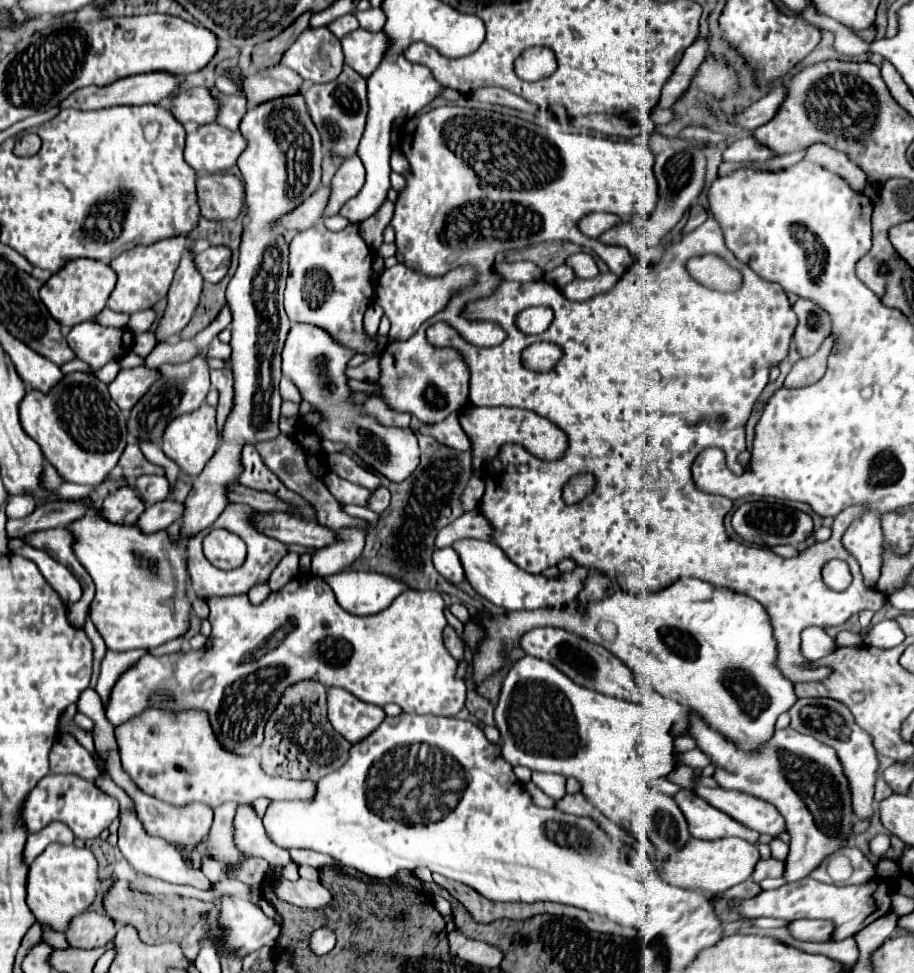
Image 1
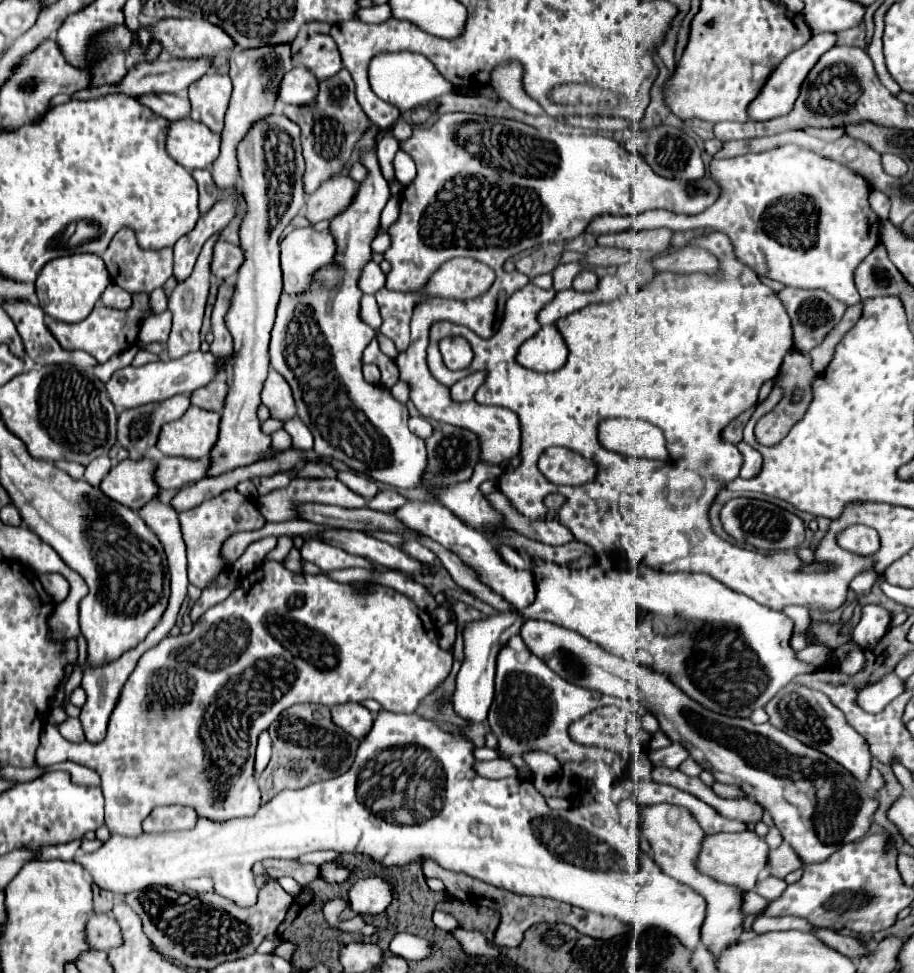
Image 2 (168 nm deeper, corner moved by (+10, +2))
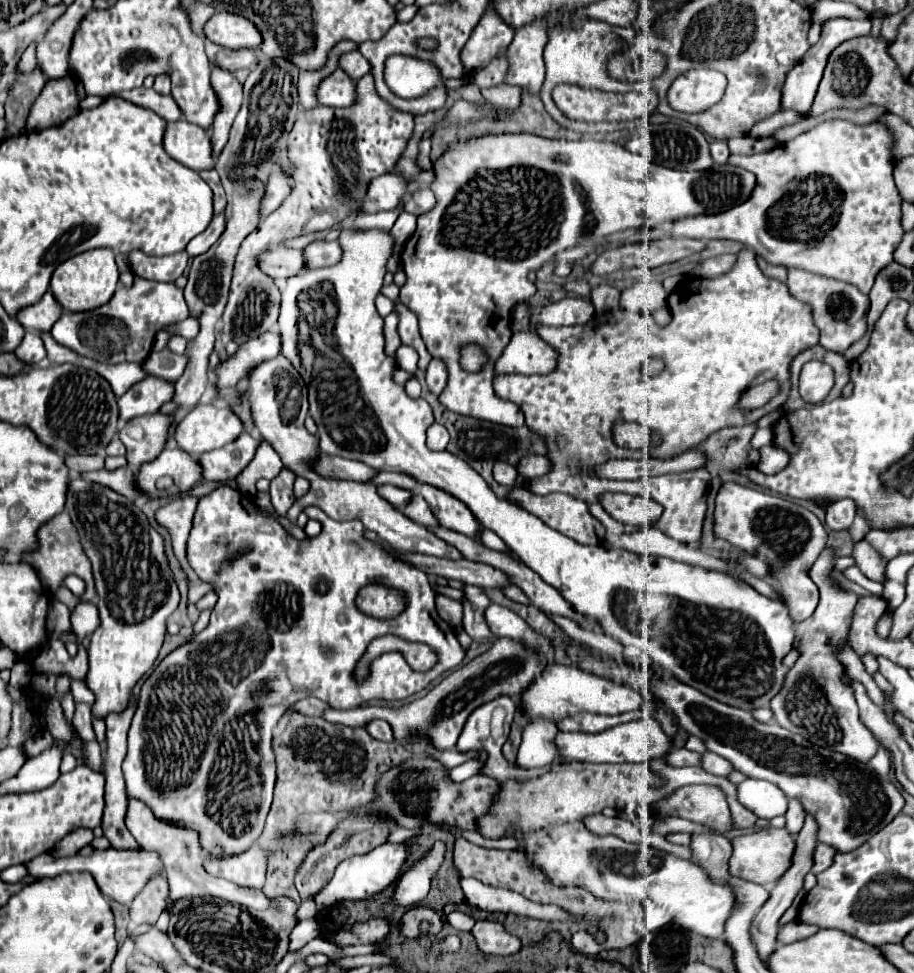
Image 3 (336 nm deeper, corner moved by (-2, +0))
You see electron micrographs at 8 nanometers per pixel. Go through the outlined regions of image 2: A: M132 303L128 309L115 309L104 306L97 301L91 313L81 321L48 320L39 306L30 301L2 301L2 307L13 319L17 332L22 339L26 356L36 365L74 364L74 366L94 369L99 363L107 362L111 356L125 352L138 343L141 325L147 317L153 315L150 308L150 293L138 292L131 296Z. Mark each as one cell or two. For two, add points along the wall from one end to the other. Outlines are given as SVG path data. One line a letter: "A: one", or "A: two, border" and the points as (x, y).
A: two, border (47, 319), (45, 323), (46, 328), (61, 346), (70, 350), (84, 350), (99, 362)

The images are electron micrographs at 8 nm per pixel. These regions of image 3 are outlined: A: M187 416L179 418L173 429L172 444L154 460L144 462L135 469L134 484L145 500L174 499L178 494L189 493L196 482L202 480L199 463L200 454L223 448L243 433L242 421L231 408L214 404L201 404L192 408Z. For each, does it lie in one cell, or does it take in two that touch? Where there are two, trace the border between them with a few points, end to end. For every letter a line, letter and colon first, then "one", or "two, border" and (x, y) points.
A: two, border (172, 445), (182, 449), (196, 460)

